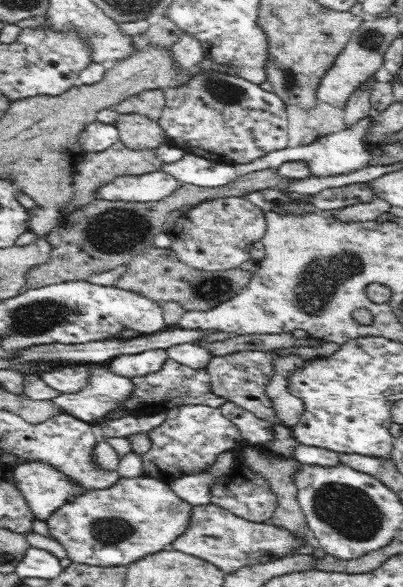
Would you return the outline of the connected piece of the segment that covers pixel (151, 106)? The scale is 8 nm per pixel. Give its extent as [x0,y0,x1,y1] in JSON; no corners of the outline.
[114,88,165,122]

